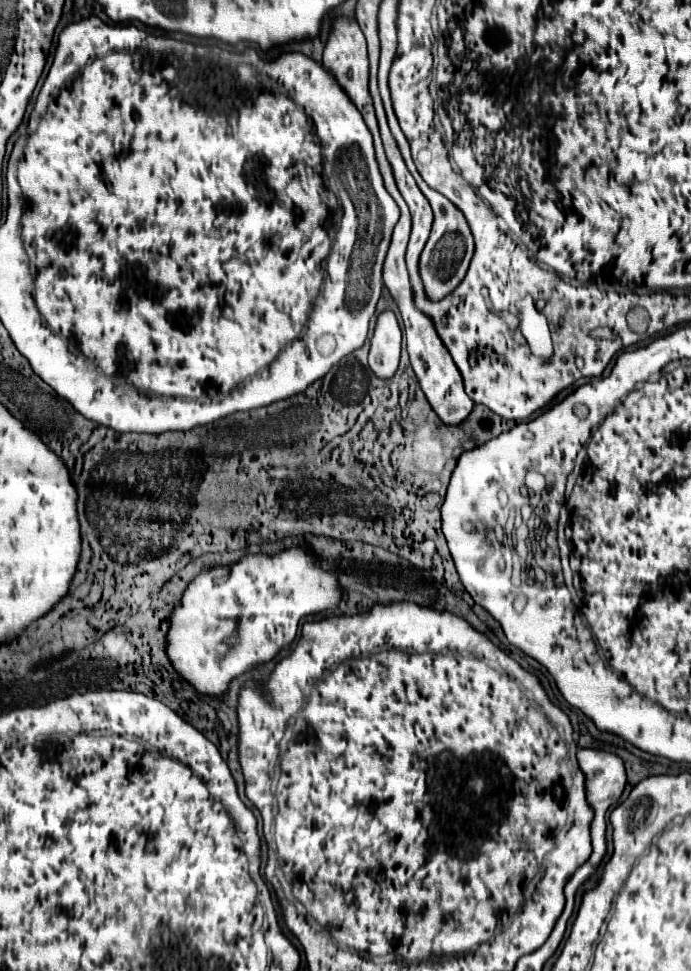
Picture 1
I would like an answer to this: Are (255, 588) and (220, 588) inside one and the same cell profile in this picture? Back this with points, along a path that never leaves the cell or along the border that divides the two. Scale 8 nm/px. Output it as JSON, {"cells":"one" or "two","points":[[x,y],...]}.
{"cells":"one","points":[[238,583]]}

